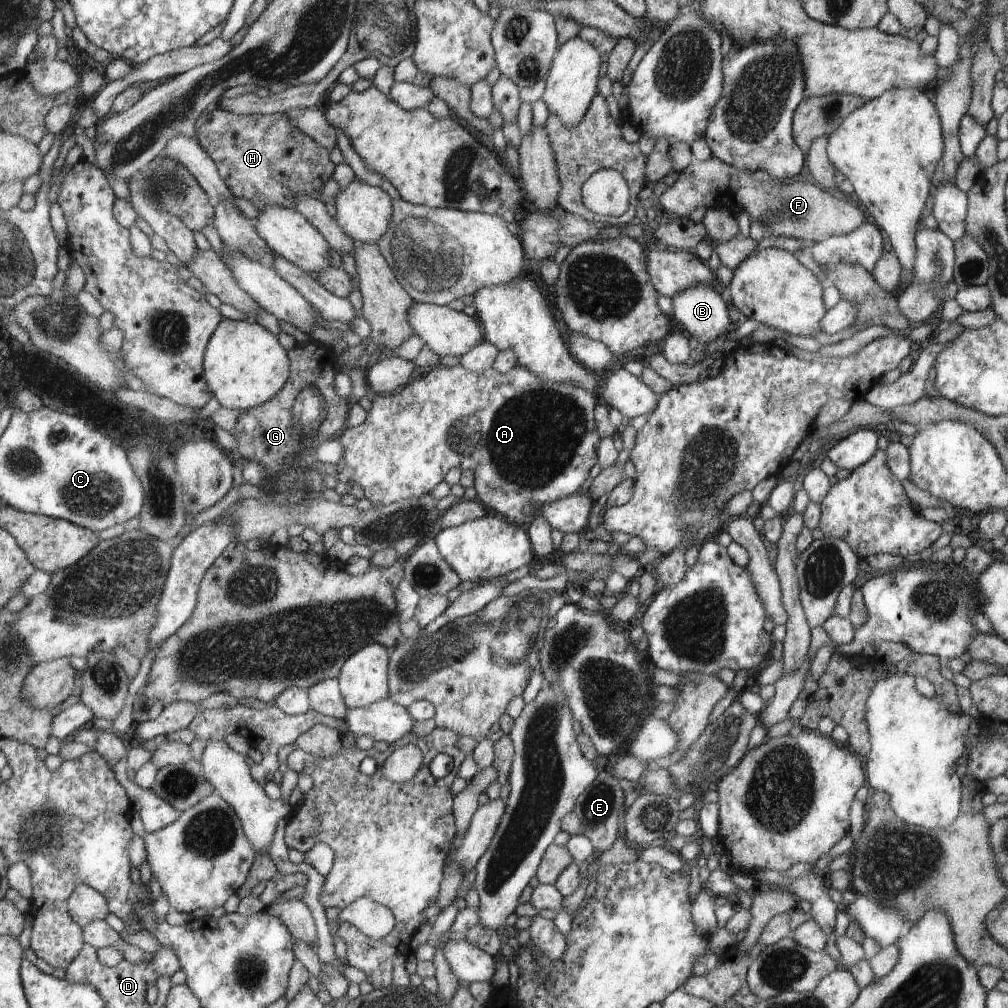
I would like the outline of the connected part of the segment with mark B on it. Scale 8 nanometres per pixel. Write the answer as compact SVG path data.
M696 285L681 291L672 300L673 316L699 343L708 344L728 332L728 306L714 287Z

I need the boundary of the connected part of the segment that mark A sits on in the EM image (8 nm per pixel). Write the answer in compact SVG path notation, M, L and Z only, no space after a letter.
M442 364L436 365L426 376L411 382L410 386L405 386L397 392L386 395L371 395L371 403L372 408L370 408L370 412L367 414L365 423L357 427L347 427L338 438L345 448L345 454L337 464L340 474L336 479L340 482L352 482L361 486L365 492L365 498L370 499L374 506L386 506L398 500L428 495L435 486L438 486L443 481L448 470L461 468L462 471L474 472L473 486L476 489L476 500L483 504L485 511L498 514L508 521L514 520L514 522L522 524L522 508L528 503L538 505L541 508L544 505L556 502L558 499L578 493L580 486L589 477L588 473L592 466L596 464L596 458L598 458L596 450L598 450L598 444L600 444L600 436L596 432L596 422L594 422L596 396L590 391L571 383L542 381L533 371L518 364L505 375L500 374L493 368L484 370L480 374L476 371L466 370L461 364L458 364L456 367L445 367Z

